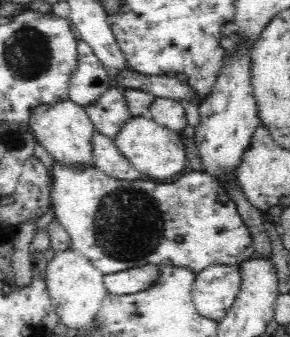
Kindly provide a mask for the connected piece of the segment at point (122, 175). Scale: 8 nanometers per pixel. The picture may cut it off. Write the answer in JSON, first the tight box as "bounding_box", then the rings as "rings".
{"bounding_box":[92,130,144,180],"rings":[[[95,130],[92,137],[92,149],[95,166],[106,175],[120,180],[144,178],[141,172],[138,172],[136,167],[132,166],[132,163],[118,151],[114,139],[109,139]]]}

